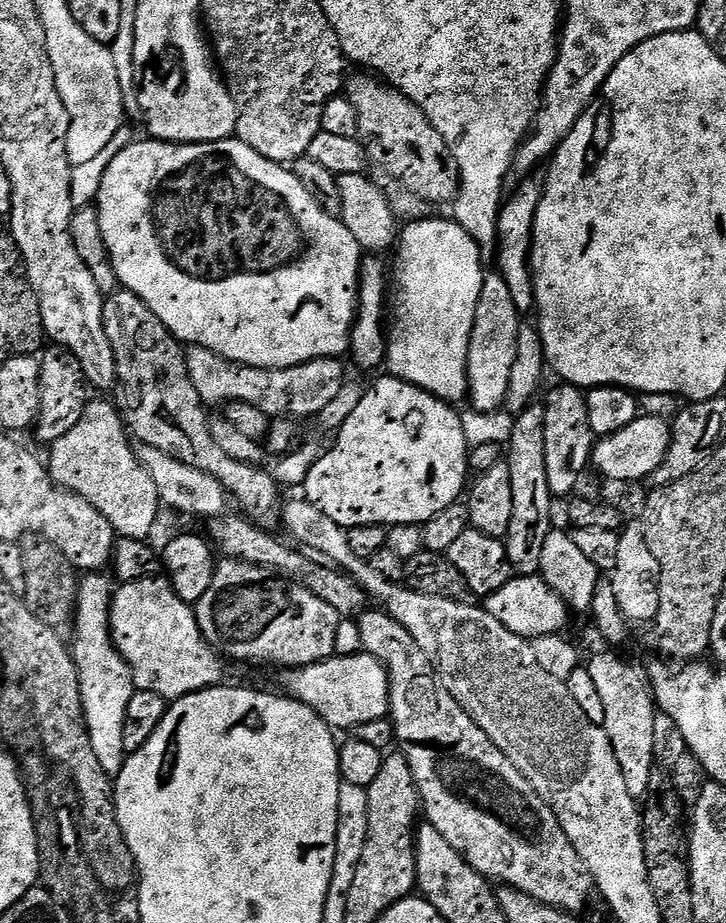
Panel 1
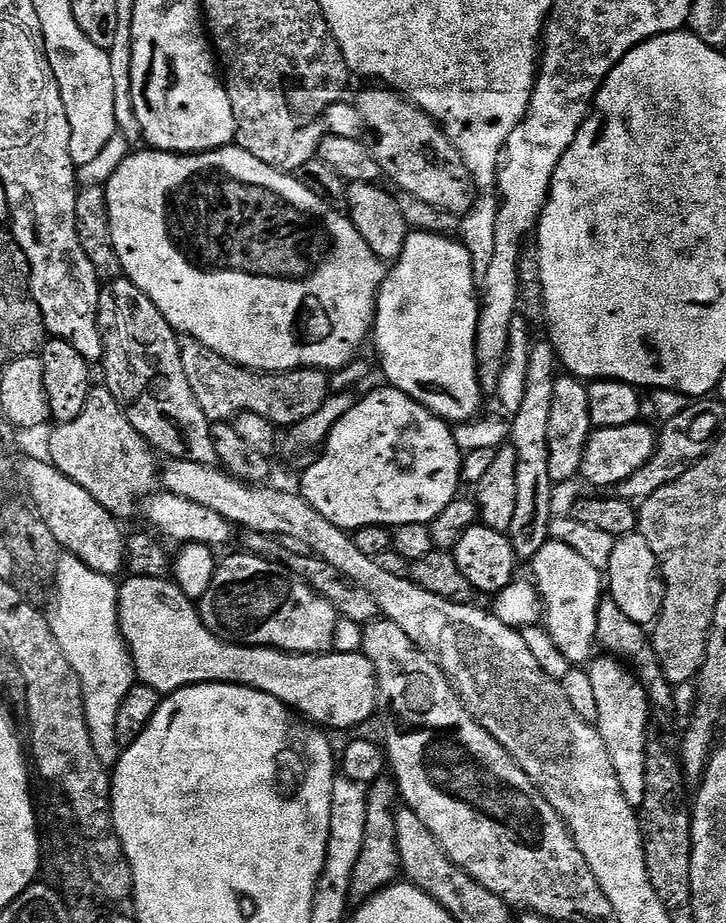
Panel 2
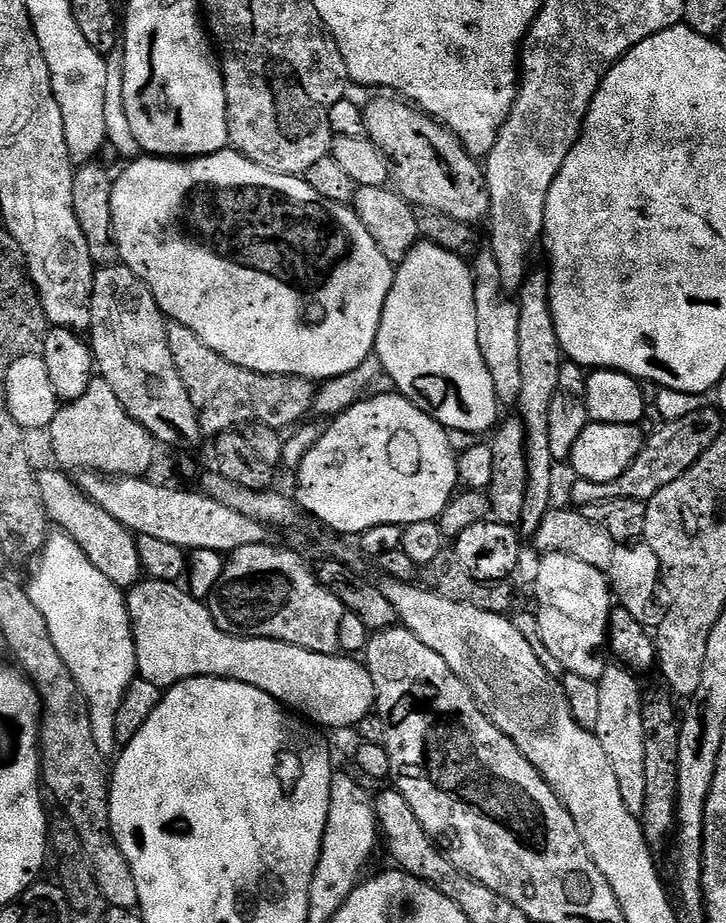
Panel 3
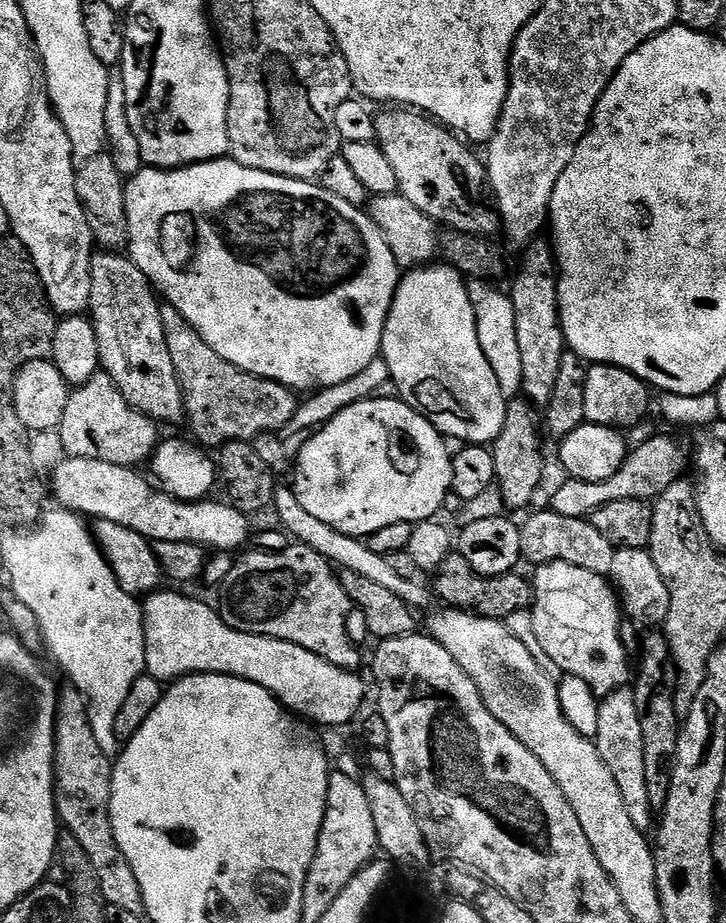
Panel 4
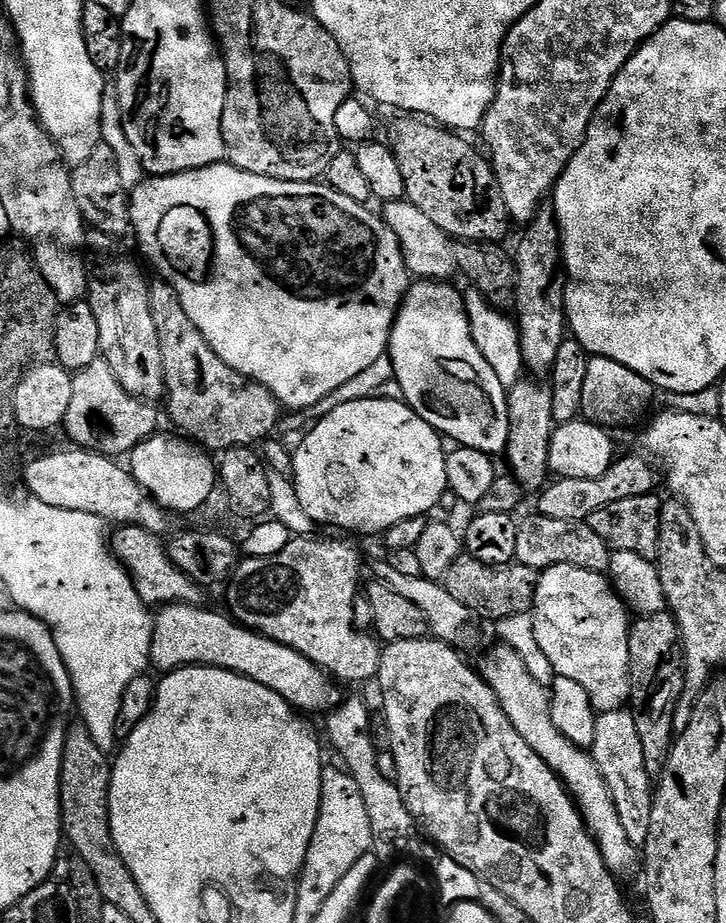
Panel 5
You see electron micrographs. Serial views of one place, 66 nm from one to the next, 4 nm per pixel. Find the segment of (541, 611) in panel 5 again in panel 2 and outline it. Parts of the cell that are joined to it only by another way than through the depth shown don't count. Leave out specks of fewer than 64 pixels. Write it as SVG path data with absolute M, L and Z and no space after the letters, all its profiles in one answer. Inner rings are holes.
M549 538L546 546L534 554L530 561L531 579L534 581L544 606L543 623L547 632L572 666L584 666L593 659L598 608L602 599L600 592L601 569L590 566L578 550L572 550L562 542Z

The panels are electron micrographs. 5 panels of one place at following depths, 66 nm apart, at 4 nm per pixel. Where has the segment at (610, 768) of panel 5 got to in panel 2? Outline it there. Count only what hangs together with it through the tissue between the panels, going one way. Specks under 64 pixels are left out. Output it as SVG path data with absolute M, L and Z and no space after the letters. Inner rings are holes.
M608 654L597 655L586 668L598 701L598 718L594 721L594 726L600 731L602 742L606 742L606 750L618 774L618 784L622 786L622 794L626 794L626 802L630 802L632 808L639 809L642 798L646 794L646 750L650 739L648 733L650 703L647 689L627 670L629 671L620 660Z

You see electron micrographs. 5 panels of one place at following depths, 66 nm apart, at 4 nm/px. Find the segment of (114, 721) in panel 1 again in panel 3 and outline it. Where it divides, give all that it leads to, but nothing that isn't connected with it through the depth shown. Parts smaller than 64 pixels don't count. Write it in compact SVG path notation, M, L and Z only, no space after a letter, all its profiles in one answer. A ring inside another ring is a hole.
M49 535L38 559L40 561L37 562L32 577L26 580L28 597L30 602L34 602L34 606L38 606L38 610L42 610L42 618L46 618L54 650L58 650L62 662L66 662L74 682L78 682L84 701L88 703L90 726L94 730L94 742L98 742L98 750L104 757L111 757L118 748L114 738L114 718L118 715L118 706L122 706L122 698L130 682L138 676L128 601L125 593L116 588L114 582L110 582L110 578L106 578L106 574L102 574L102 570L98 570L94 562L90 562L90 558L86 558L78 542L66 535Z

